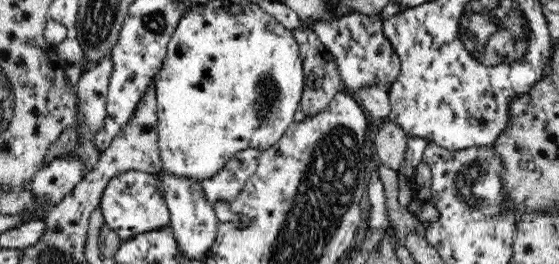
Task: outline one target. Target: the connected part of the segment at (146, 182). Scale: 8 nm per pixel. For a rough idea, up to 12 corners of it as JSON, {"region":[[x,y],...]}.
{"region":[[118,174],[99,203],[126,242],[171,227],[159,174]]}

